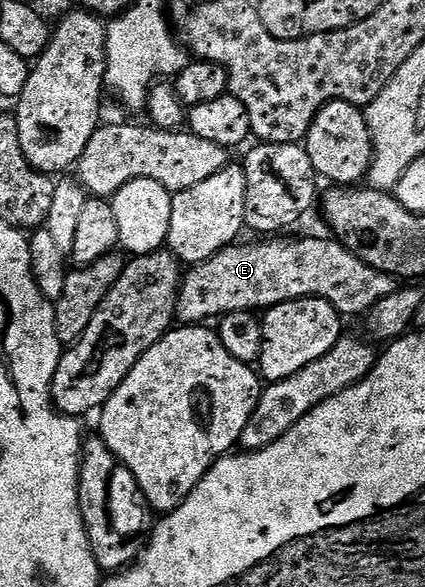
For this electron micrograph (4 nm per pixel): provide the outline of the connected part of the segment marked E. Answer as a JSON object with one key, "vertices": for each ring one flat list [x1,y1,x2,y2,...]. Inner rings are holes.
{"vertices":[[302,237,299,241,258,239,255,245,235,243,212,255,212,259,189,266,178,289,177,320,187,325,210,323,232,311,265,311,301,297,324,299,343,318,350,319,357,313,369,313,384,295,392,295,395,278,368,267,338,240,326,237]]}

